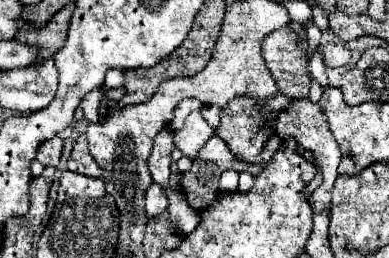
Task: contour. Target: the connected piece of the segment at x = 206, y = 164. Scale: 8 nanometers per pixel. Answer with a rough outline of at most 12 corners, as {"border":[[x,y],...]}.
{"border":[[218,135],[208,139],[180,191],[196,211],[220,195],[228,169],[256,177],[282,145],[278,135],[262,149],[264,163],[236,161]]}

